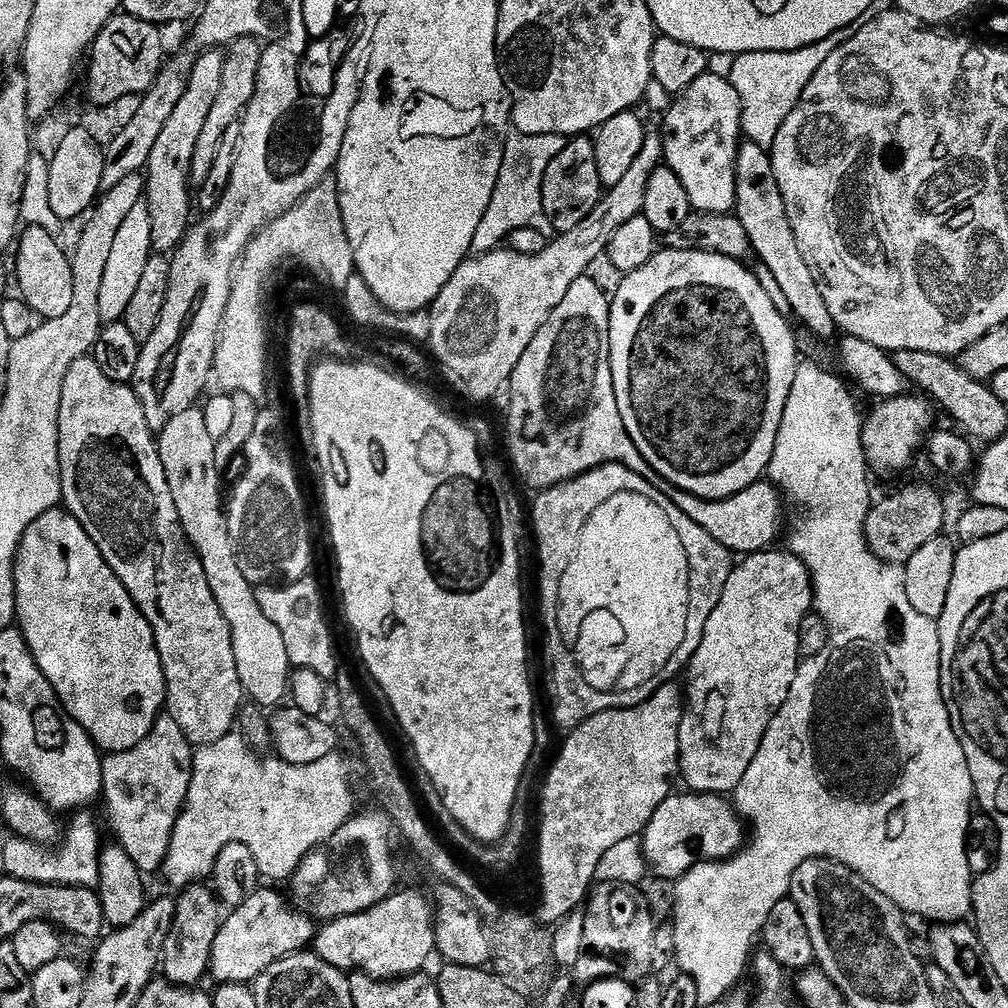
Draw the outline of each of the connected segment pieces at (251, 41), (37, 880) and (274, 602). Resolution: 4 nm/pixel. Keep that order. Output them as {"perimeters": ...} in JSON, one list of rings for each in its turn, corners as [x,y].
{"perimeters":[[[[247,36],[238,38],[227,45],[222,66],[222,86],[218,89],[218,98],[214,98],[214,106],[210,106],[210,115],[206,118],[206,126],[202,126],[202,134],[198,134],[198,142],[194,142],[194,156],[190,180],[193,185],[204,184],[212,167],[216,164],[216,155],[220,152],[220,143],[228,131],[233,131],[234,125],[243,117],[244,110],[256,93],[256,79],[260,69],[261,41]]],[[[80,814],[75,817],[72,829],[67,829],[66,835],[55,846],[35,844],[33,840],[22,840],[19,838],[8,838],[4,844],[4,869],[7,875],[13,876],[15,880],[25,880],[31,884],[67,884],[77,888],[95,889],[100,875],[100,861],[98,859],[98,847],[96,843],[100,838],[96,834],[96,824],[90,817]]],[[[303,578],[285,583],[282,587],[260,586],[255,589],[256,601],[280,631],[286,646],[288,663],[293,669],[305,668],[318,674],[323,680],[331,681],[338,672],[336,648],[332,645],[332,632],[328,629],[328,616],[324,613],[324,596],[311,578]]]]}

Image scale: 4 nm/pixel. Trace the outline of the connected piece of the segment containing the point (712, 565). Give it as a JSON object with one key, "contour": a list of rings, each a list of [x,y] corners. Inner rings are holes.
{"contour":[[[669,507],[670,523],[678,524],[682,534],[686,536],[686,548],[688,548],[688,592],[686,598],[690,598],[690,607],[692,608],[692,616],[689,617],[692,627],[688,630],[688,641],[684,648],[677,653],[675,660],[672,662],[672,668],[668,669],[668,673],[673,677],[679,677],[681,673],[687,669],[689,660],[698,650],[700,639],[704,633],[706,622],[710,618],[710,614],[714,610],[714,606],[718,606],[718,598],[720,591],[717,588],[718,582],[723,582],[730,578],[734,567],[733,553],[724,548],[714,538],[710,538],[710,534],[706,534],[706,530],[702,530],[702,526],[698,526],[690,518],[686,518],[677,510],[677,508]],[[717,580],[717,584],[715,582]]]}

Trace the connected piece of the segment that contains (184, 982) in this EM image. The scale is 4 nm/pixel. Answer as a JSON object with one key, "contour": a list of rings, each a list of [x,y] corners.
{"contour":[[[197,882],[189,884],[175,897],[176,914],[162,949],[162,976],[167,983],[177,986],[196,986],[206,976],[208,959],[212,956],[214,938],[222,923],[222,908],[211,887]]]}

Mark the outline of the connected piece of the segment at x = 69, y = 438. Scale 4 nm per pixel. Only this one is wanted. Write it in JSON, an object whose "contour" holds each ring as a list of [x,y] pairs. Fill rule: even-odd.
{"contour":[[[95,358],[74,362],[70,370],[66,370],[66,378],[62,382],[58,438],[63,507],[72,513],[96,543],[102,558],[152,627],[168,687],[167,715],[178,722],[189,744],[199,746],[218,742],[218,738],[233,731],[232,723],[240,712],[240,703],[245,703],[246,693],[234,662],[230,626],[222,610],[218,610],[218,602],[214,602],[210,582],[206,582],[206,570],[189,544],[188,535],[178,518],[178,510],[162,470],[158,440],[153,429],[148,427],[135,387],[110,382],[110,378],[98,370]]]}

